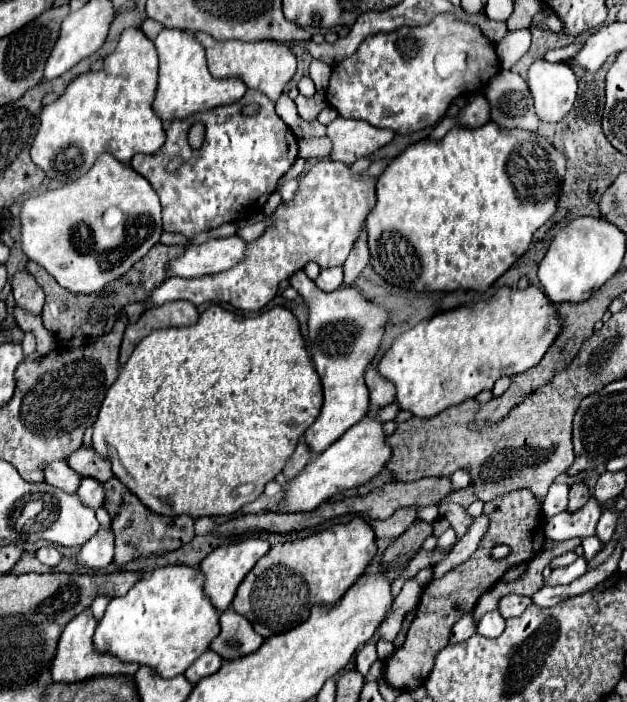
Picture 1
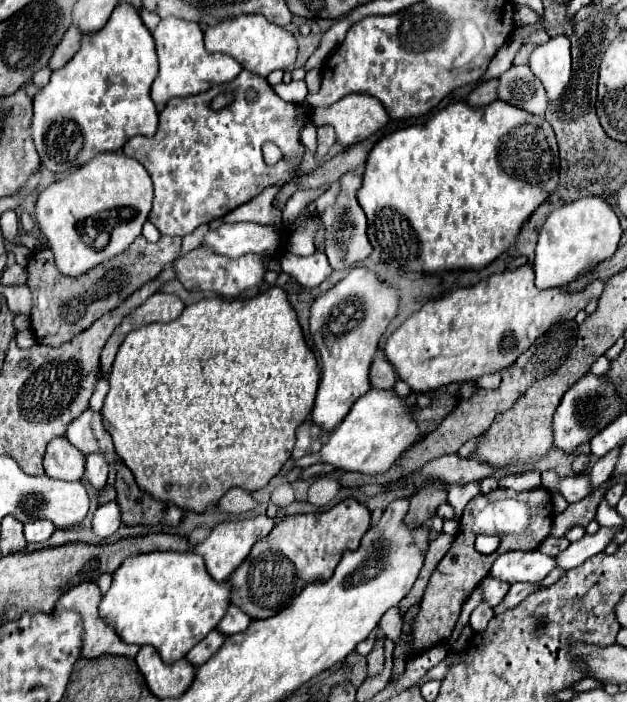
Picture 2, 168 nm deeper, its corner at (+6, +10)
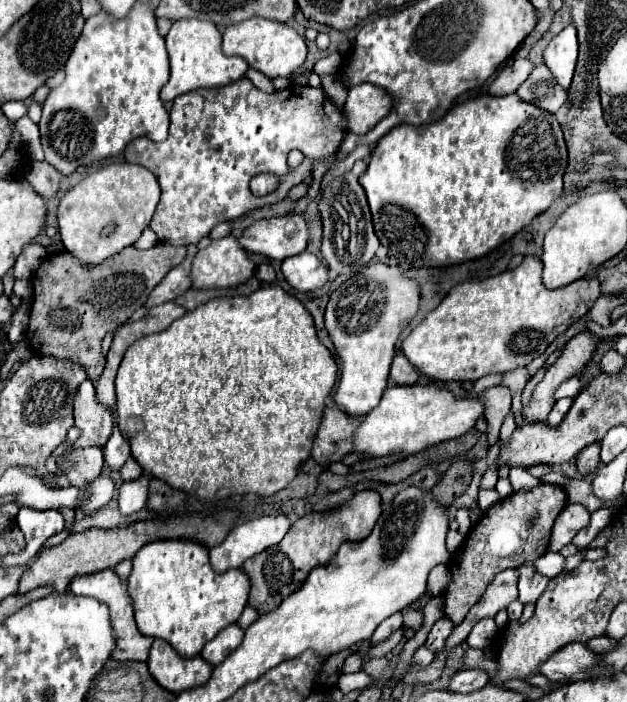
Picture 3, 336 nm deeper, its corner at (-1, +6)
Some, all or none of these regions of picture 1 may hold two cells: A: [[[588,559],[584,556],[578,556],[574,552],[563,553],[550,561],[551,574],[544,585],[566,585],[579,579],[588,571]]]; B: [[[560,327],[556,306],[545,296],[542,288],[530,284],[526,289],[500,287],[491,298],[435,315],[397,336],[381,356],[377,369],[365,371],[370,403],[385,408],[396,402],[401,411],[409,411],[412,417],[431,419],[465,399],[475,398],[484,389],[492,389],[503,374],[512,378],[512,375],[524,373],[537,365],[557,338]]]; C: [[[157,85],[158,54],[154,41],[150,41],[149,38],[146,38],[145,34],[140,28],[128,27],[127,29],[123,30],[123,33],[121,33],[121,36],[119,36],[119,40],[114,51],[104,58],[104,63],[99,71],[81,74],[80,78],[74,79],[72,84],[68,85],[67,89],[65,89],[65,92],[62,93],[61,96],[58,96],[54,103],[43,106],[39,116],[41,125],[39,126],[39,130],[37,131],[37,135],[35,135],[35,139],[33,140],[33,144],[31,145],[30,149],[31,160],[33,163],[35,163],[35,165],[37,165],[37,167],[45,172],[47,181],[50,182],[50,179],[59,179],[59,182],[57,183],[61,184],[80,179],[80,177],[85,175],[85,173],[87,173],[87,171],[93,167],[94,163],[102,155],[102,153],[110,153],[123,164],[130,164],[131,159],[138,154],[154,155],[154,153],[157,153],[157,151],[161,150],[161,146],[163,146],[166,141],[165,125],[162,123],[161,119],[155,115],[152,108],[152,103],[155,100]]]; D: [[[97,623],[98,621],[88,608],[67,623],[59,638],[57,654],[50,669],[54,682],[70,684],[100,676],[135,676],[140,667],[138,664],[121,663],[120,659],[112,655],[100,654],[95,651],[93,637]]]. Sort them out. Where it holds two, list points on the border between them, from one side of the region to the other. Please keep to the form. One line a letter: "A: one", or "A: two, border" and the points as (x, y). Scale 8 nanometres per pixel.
A: two, border (577, 555), (566, 566), (552, 569)
B: two, border (377, 369), (384, 378), (393, 384), (394, 401)
C: one
D: one

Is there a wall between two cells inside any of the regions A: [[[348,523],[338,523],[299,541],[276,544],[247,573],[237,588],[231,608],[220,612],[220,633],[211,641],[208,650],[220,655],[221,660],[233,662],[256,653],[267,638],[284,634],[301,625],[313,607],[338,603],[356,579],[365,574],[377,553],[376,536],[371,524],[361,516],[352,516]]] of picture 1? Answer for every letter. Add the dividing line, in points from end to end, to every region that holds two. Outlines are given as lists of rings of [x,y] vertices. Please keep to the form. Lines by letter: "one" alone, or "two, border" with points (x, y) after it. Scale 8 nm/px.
A: two, border (231, 608), (244, 616), (263, 640)

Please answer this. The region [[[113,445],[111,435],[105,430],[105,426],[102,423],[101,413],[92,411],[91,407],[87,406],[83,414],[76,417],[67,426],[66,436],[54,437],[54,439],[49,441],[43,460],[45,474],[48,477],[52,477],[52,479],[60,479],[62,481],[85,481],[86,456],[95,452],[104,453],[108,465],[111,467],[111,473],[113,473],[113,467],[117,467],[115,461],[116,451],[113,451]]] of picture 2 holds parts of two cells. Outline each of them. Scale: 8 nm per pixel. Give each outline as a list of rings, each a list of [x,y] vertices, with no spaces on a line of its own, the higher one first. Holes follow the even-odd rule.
[[[87,406],[83,414],[67,426],[66,437],[85,456],[95,452],[104,453],[113,473],[113,467],[117,467],[116,451],[113,451],[114,443],[109,432],[105,430],[100,412],[92,411]]]
[[[66,436],[49,441],[43,460],[45,474],[62,481],[85,481],[86,456]]]

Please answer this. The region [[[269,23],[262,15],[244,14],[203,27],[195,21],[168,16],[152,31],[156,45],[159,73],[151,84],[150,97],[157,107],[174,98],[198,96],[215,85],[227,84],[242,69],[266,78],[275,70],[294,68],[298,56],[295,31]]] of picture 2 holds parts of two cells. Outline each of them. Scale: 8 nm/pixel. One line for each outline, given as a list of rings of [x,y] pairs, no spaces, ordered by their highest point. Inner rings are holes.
[[[244,14],[221,21],[212,26],[203,27],[205,49],[209,53],[225,53],[231,55],[241,64],[242,69],[266,78],[275,70],[294,68],[298,56],[298,40],[295,31],[289,27],[279,27],[269,23],[262,15]]]
[[[168,16],[152,31],[156,45],[159,73],[151,84],[150,97],[157,107],[164,107],[174,98],[198,96],[215,85],[227,84],[241,73],[241,64],[231,55],[209,53],[205,49],[204,30],[200,23]]]

